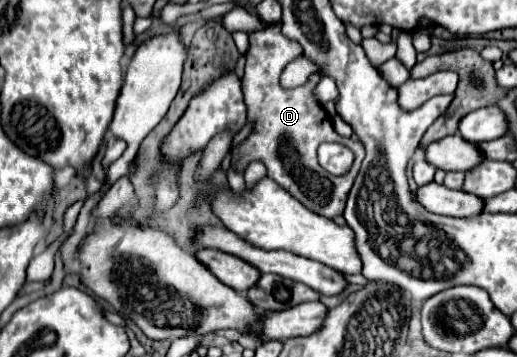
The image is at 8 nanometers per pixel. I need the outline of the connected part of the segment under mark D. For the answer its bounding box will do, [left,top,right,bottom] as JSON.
[231,22,365,218]

